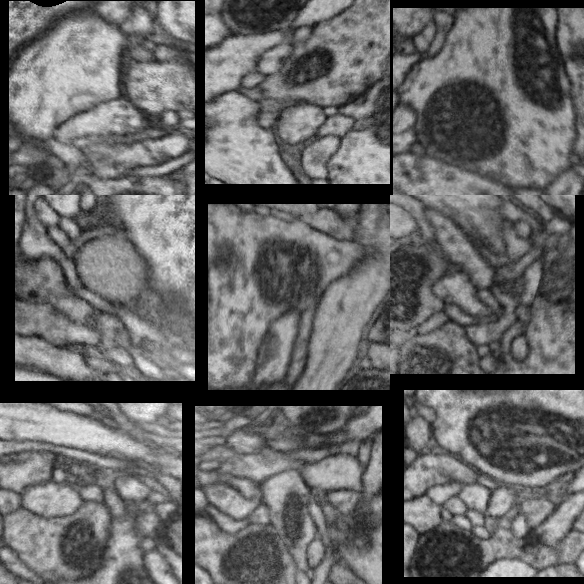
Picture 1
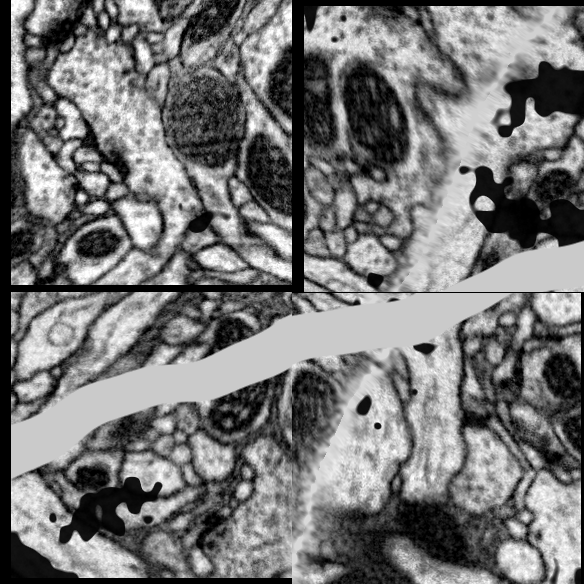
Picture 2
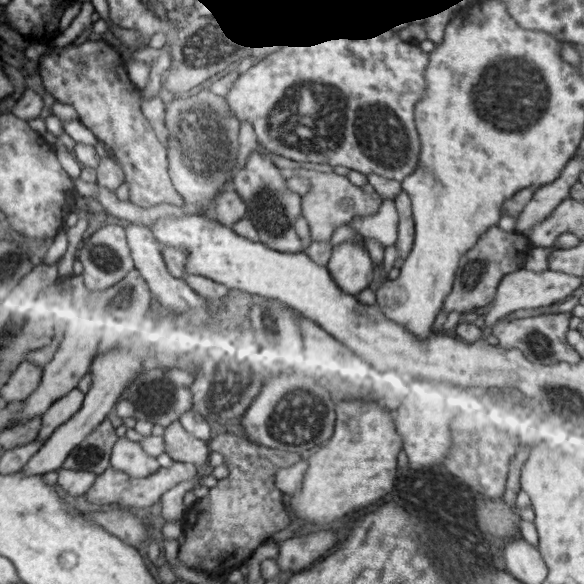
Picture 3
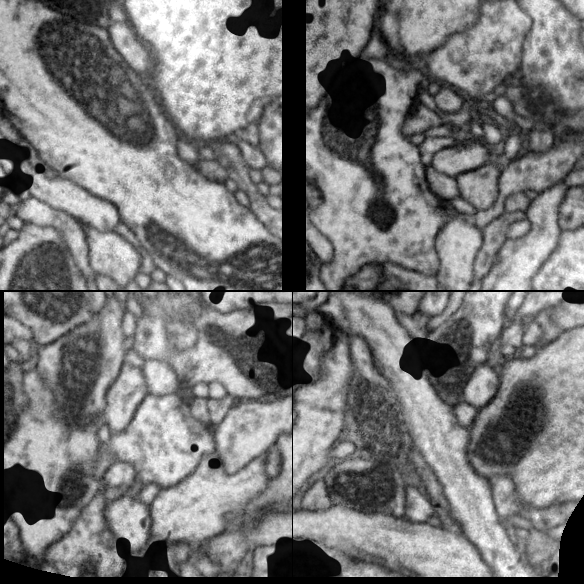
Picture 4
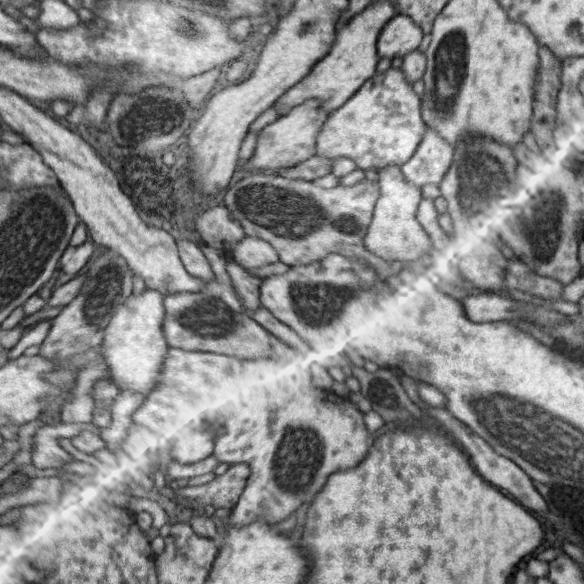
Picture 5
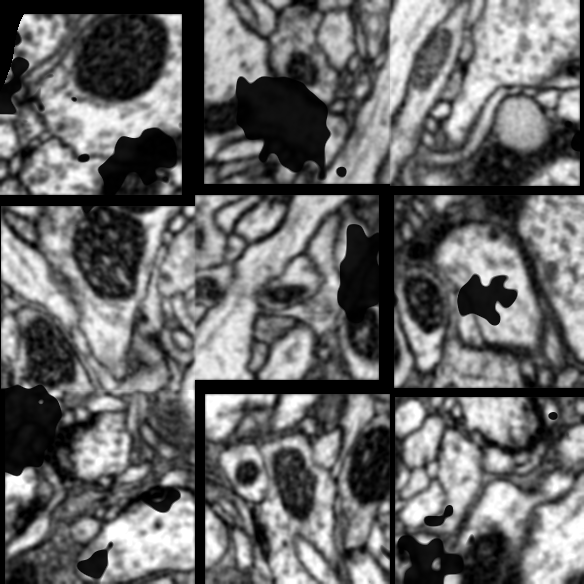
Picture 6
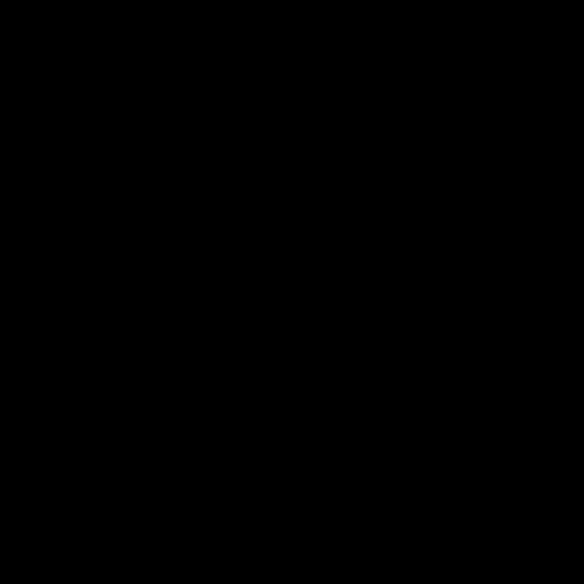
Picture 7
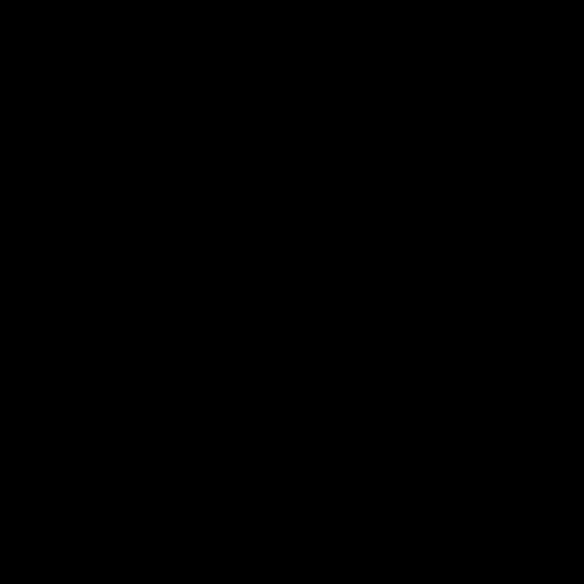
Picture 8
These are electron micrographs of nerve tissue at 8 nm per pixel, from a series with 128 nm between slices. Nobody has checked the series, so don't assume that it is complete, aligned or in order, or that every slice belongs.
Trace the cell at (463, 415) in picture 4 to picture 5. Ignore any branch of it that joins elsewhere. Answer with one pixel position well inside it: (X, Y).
(80, 234)

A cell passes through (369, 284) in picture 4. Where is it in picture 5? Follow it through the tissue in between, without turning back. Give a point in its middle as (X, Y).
(246, 286)

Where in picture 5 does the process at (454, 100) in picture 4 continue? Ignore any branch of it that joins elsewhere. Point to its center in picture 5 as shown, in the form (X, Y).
(202, 525)

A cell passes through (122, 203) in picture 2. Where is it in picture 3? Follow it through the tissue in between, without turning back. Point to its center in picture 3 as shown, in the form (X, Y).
(175, 294)

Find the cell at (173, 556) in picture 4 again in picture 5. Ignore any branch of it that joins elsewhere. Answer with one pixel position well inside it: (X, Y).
(359, 0)

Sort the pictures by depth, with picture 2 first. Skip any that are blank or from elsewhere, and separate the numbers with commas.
2, 3, 6, 1, 5, 4

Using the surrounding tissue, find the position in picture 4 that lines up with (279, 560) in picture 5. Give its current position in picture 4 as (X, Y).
(386, 29)

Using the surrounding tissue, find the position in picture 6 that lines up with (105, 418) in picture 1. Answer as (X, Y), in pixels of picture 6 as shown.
(396, 114)

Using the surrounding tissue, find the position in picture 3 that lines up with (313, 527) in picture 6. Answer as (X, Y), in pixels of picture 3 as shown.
(97, 347)

